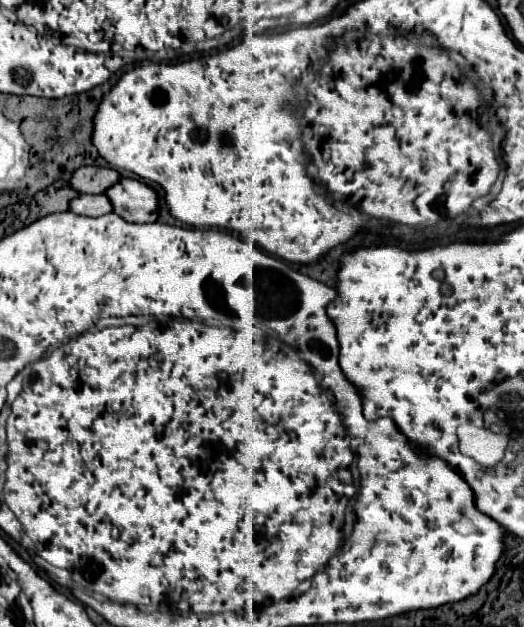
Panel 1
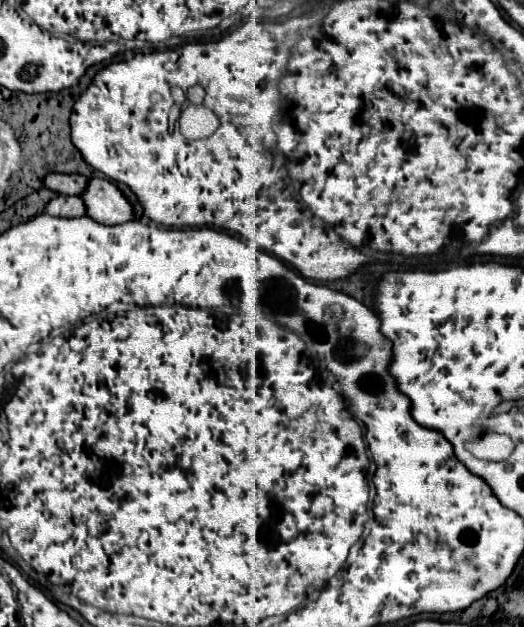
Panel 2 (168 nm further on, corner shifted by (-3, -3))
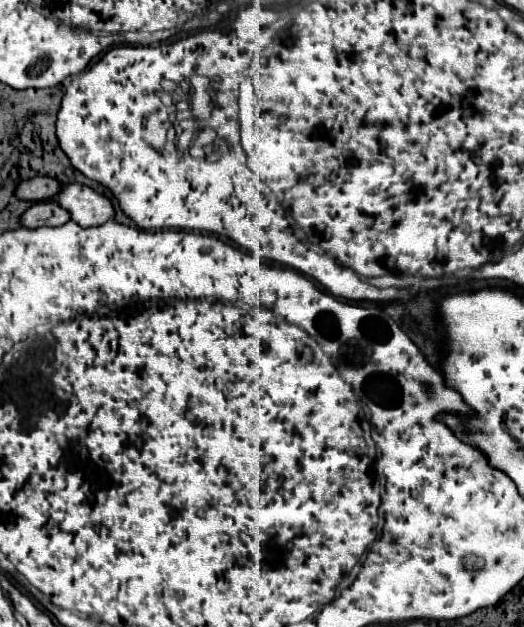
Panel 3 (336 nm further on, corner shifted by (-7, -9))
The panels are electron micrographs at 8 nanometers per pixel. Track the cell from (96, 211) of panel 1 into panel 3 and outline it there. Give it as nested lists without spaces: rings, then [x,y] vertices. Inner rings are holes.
[[[55,200],[35,202],[21,218],[23,226],[39,228],[39,226],[59,226],[71,220],[71,214],[59,206]]]

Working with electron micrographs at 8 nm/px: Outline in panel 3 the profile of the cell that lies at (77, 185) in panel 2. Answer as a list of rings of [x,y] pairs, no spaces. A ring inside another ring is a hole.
[[[37,176],[31,180],[25,180],[17,186],[15,196],[31,202],[41,202],[41,200],[53,200],[61,192],[61,182],[49,176]]]

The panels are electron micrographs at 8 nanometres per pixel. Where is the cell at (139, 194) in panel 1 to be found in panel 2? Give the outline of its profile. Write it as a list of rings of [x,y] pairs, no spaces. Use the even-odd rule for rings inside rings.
[[[91,178],[81,194],[87,216],[99,224],[123,224],[133,220],[133,208],[121,190],[105,178]]]

